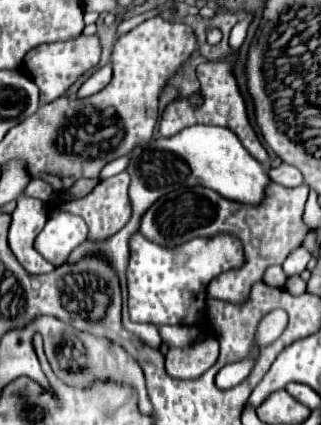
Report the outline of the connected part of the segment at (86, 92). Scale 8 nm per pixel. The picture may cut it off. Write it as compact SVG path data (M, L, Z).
M109 66L103 70L97 70L95 74L91 74L89 76L89 80L85 80L83 82L83 86L79 88L79 92L77 92L77 96L79 98L85 98L85 96L91 96L91 94L97 94L99 90L103 90L107 84L109 84L109 80L111 80L111 72L109 72Z

